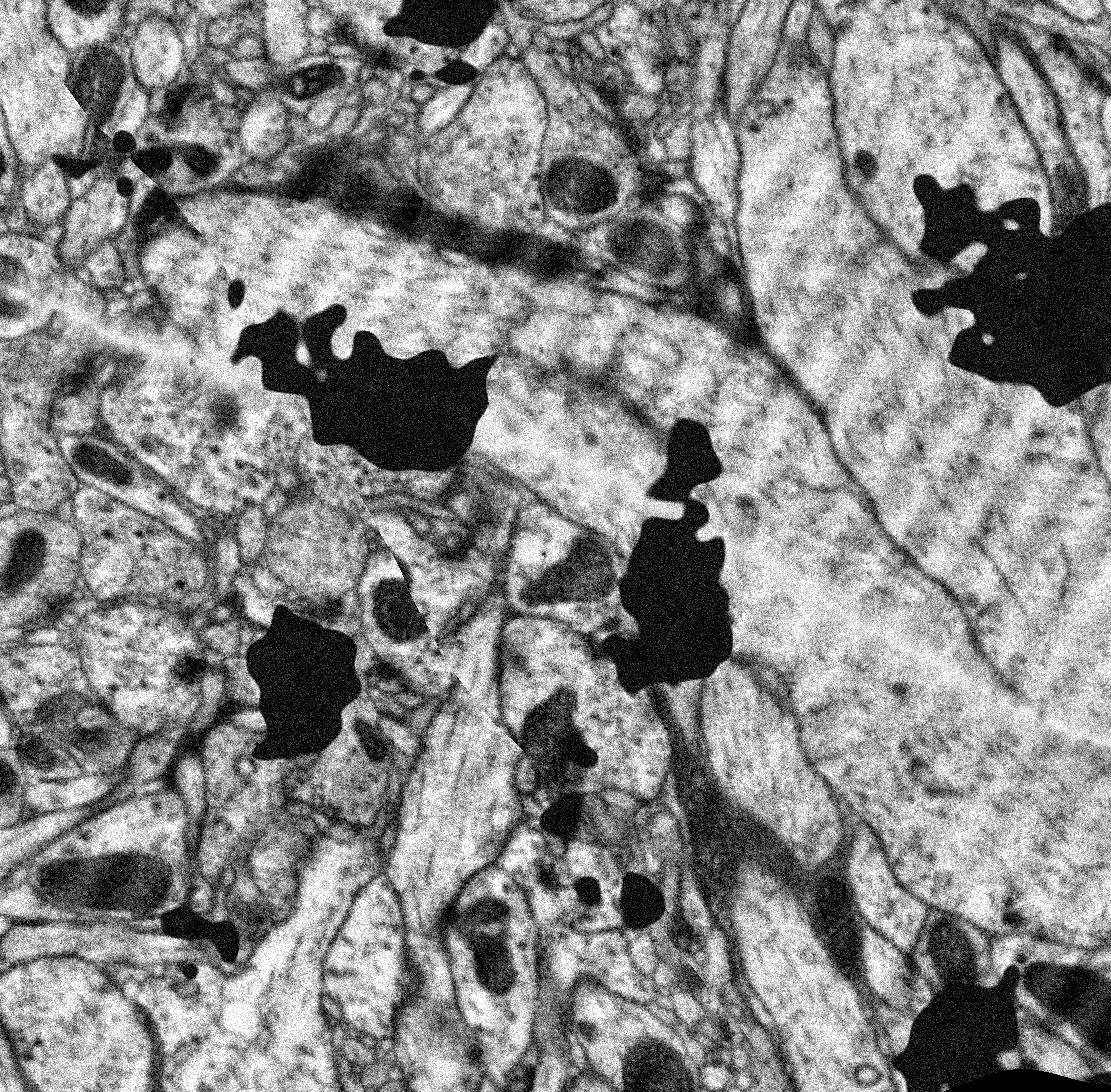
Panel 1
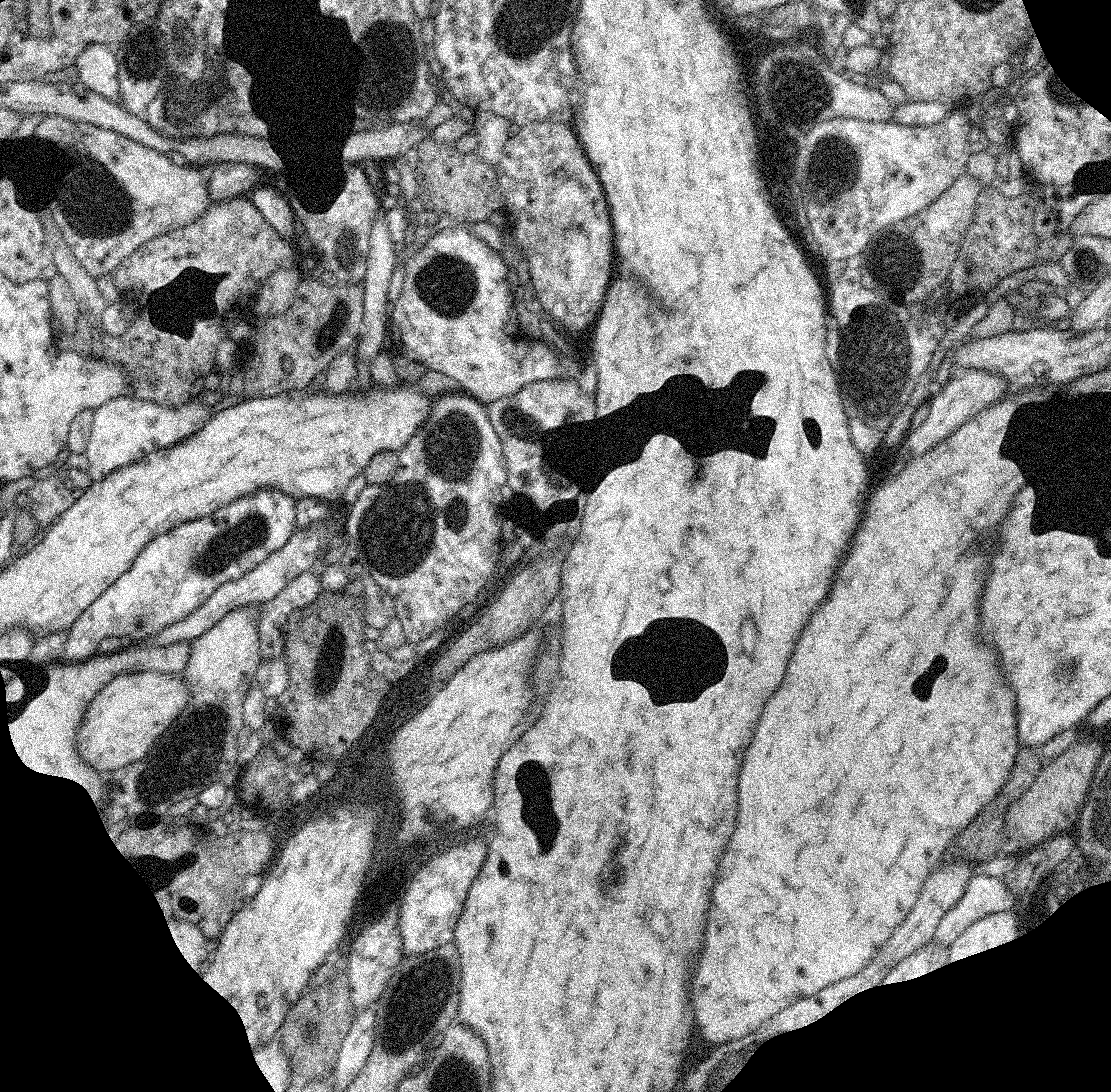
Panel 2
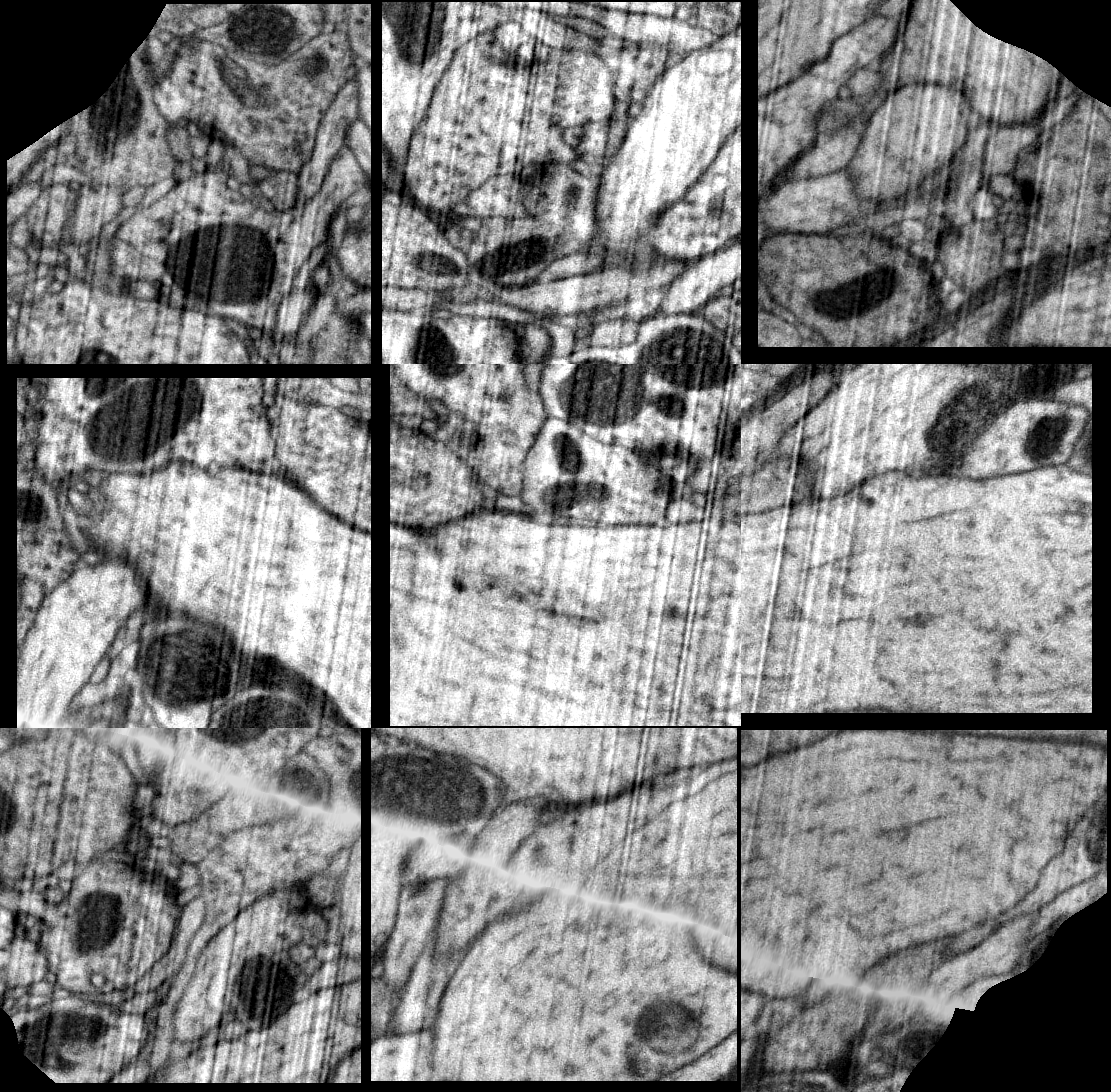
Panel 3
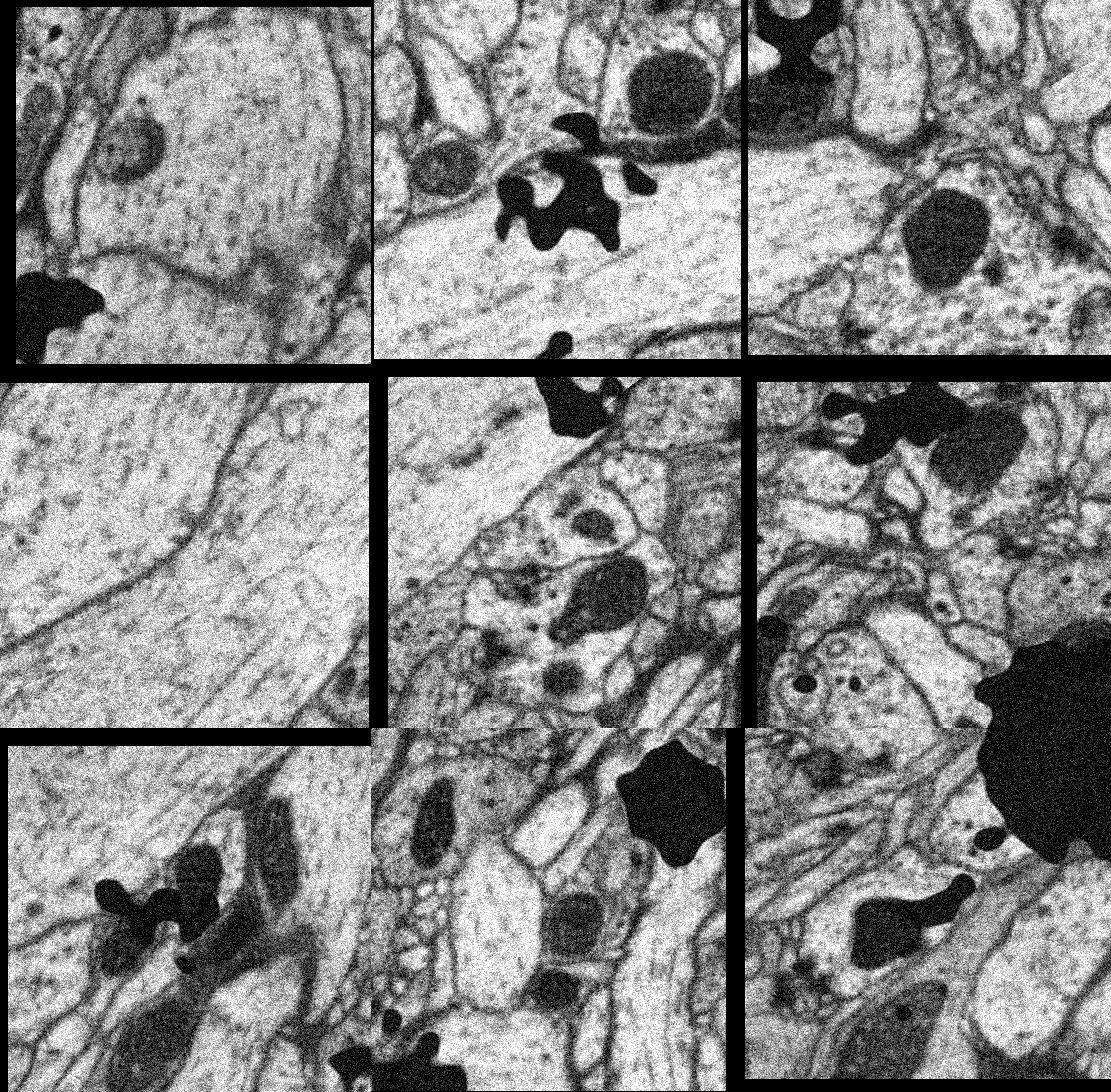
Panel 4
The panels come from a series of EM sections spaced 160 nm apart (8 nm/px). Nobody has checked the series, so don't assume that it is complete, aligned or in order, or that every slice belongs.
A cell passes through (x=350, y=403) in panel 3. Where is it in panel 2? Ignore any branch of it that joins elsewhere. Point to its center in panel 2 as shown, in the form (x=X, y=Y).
(x=491, y=130)

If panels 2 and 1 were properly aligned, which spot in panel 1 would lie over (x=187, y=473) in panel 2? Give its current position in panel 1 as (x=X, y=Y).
(x=421, y=936)

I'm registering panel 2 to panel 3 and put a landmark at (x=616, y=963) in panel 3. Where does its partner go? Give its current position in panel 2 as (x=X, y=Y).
(x=1018, y=609)

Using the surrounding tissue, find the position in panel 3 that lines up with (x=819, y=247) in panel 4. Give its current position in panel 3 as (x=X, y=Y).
(x=223, y=506)

